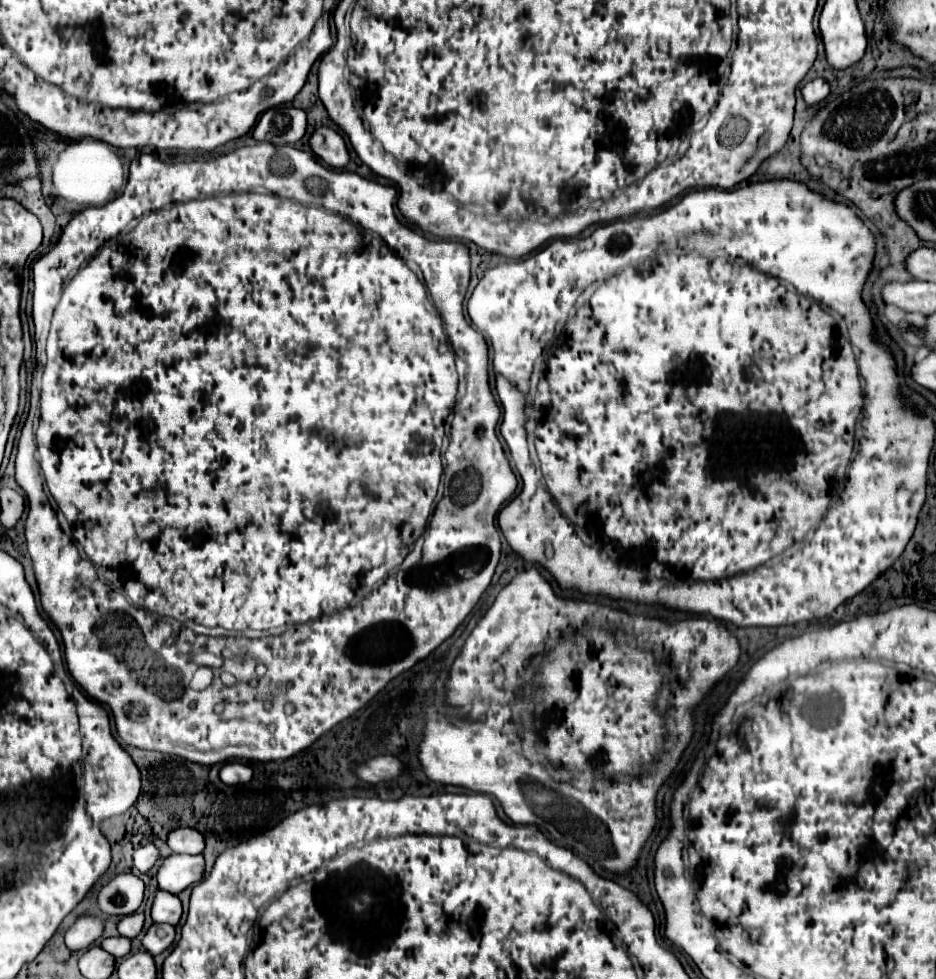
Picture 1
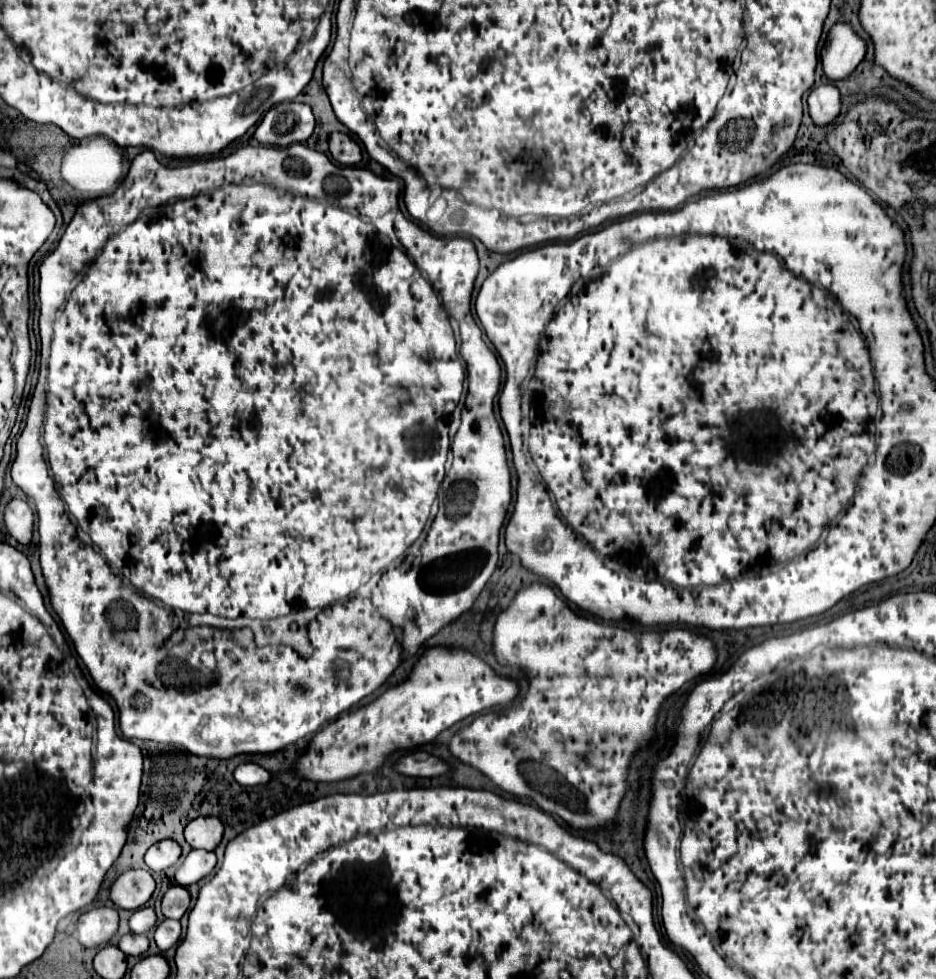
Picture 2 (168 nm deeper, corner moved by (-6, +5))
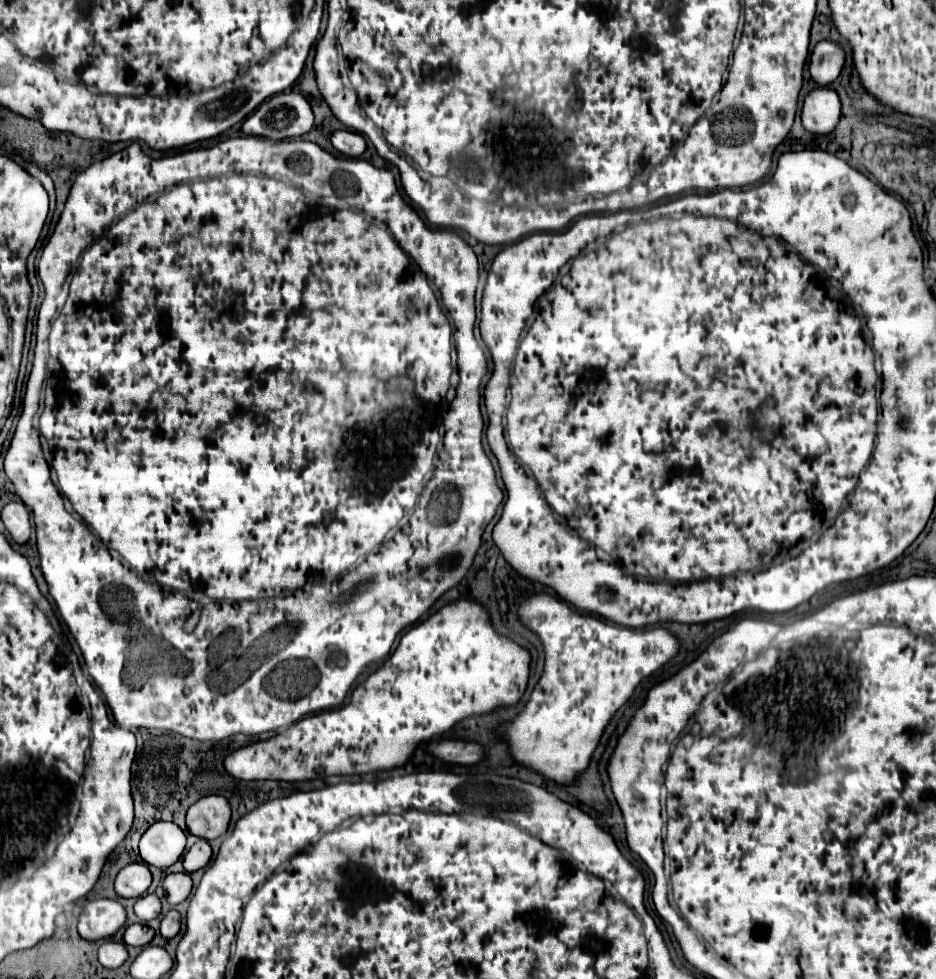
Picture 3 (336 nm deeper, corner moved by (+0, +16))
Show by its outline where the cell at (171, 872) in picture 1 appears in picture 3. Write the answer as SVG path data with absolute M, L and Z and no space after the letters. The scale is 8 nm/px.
M197 840L183 856L183 868L187 874L205 868L211 860L211 846L207 840Z

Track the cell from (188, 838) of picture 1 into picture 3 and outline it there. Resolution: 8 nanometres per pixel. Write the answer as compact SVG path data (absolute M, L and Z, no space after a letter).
M207 796L187 810L189 834L205 840L215 840L225 834L231 820L229 802L223 796Z

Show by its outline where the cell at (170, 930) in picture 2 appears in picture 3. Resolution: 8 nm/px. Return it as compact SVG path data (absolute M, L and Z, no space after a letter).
M169 910L165 916L163 916L163 920L161 920L161 928L159 928L159 932L161 932L161 936L163 938L173 938L177 932L179 932L179 928L181 928L181 916L179 916L179 912L177 910Z

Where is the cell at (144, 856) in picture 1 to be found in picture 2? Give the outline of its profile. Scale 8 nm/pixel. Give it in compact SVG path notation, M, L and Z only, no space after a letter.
M163 839L147 849L145 863L151 871L161 873L161 871L173 867L179 861L179 857L181 857L181 845L173 839Z

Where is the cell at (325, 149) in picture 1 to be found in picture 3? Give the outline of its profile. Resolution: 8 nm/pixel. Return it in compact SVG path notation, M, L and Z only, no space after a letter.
M335 130L331 134L331 144L335 150L349 158L359 158L365 152L365 140L361 134L351 132L351 130Z

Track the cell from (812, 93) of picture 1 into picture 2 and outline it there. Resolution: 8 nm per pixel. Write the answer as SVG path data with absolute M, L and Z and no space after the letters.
M821 85L811 91L809 99L809 115L815 125L829 125L841 113L841 97L839 89L833 85Z

